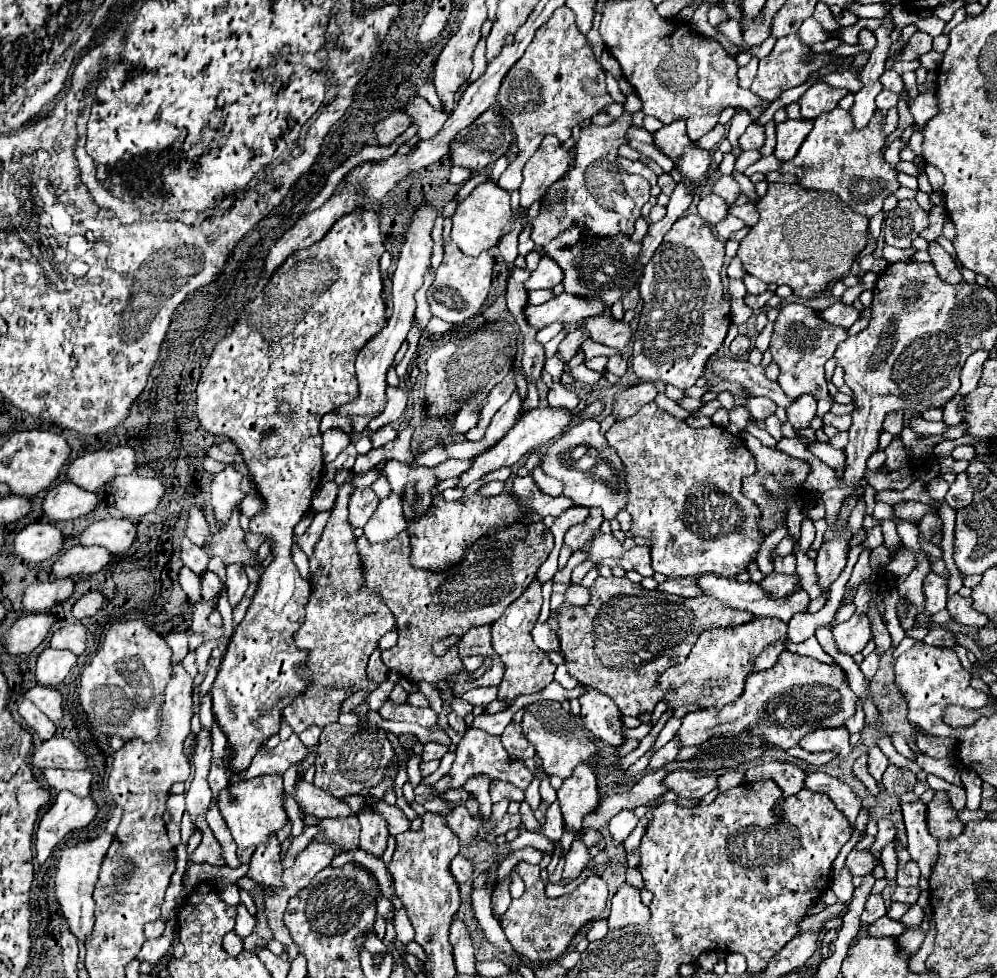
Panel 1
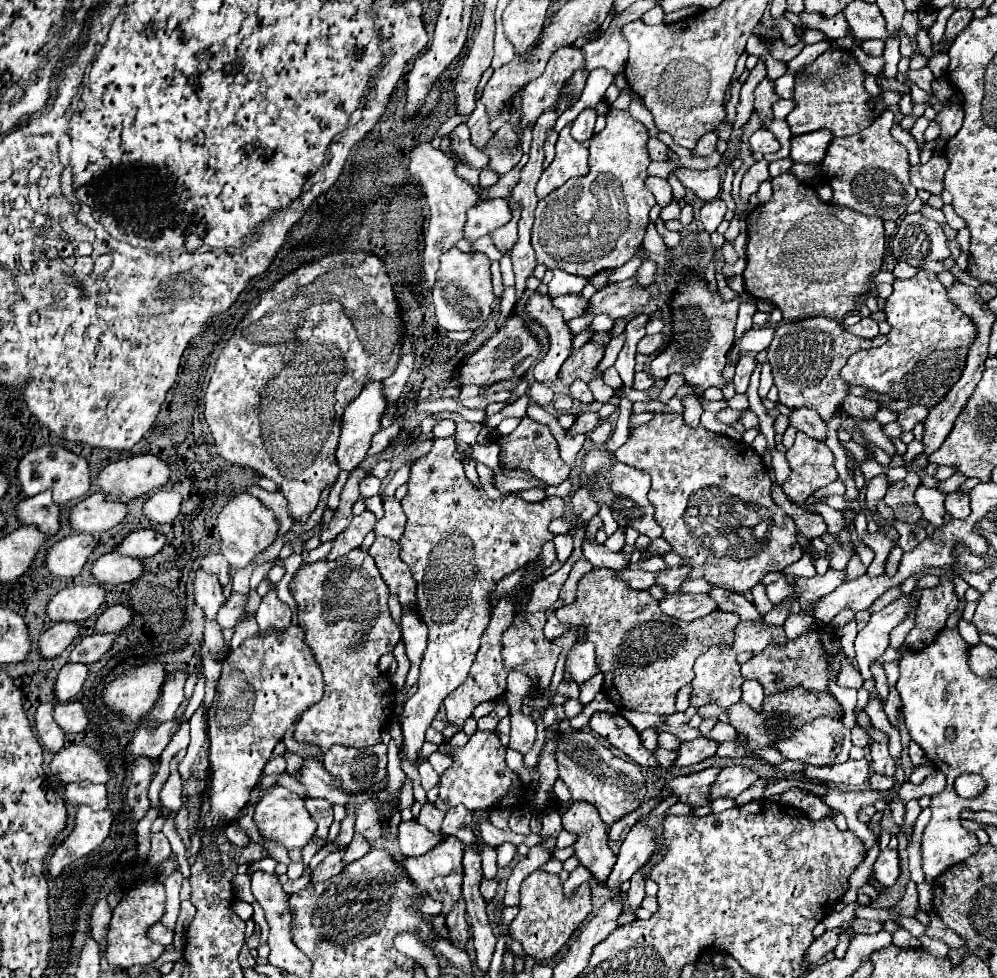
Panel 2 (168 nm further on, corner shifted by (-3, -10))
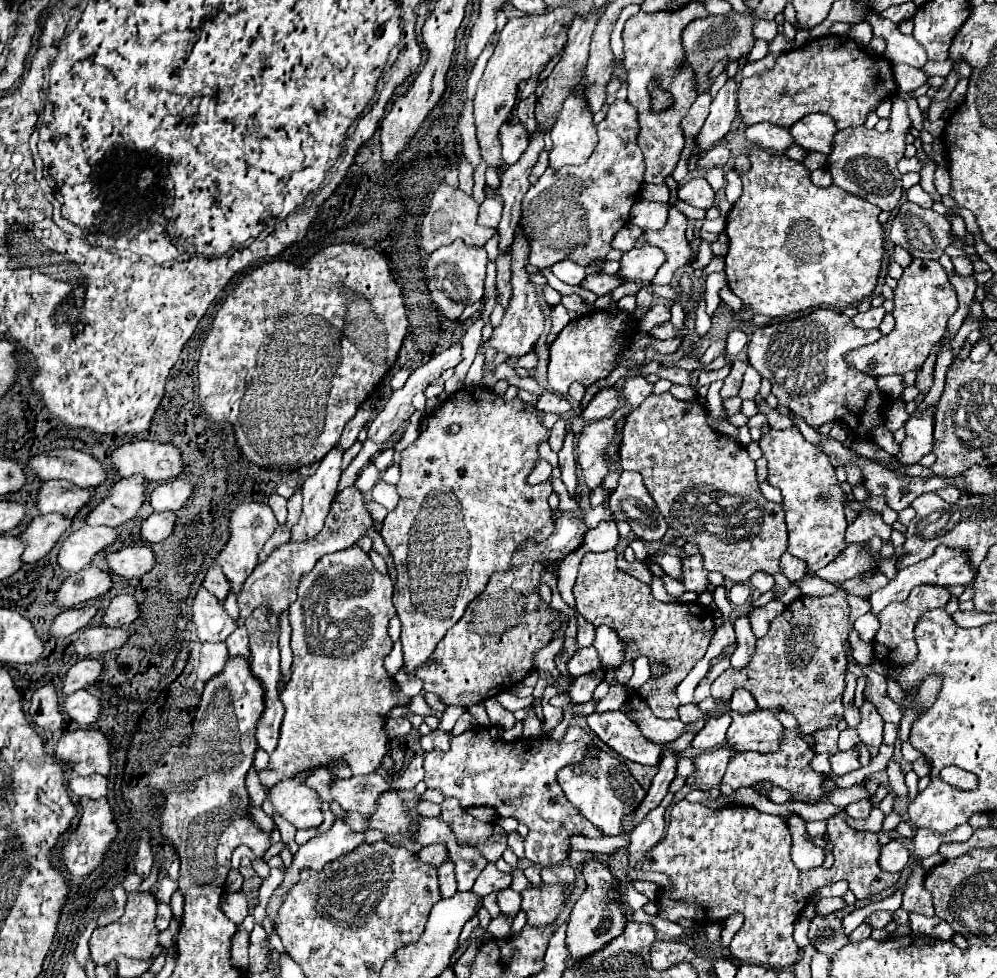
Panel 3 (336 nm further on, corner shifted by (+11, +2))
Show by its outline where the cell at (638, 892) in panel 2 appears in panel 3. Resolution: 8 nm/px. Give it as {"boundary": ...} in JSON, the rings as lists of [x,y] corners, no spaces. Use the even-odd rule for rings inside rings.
{"boundary":[[[674,792],[666,794],[664,802],[662,802],[658,808],[654,808],[654,810],[648,814],[648,818],[644,818],[644,820],[636,826],[636,830],[630,834],[632,844],[630,844],[630,848],[628,848],[628,854],[630,854],[630,868],[628,868],[628,872],[630,872],[630,876],[632,876],[634,880],[636,880],[636,876],[638,876],[638,872],[634,870],[636,860],[642,860],[642,856],[644,856],[650,848],[654,848],[654,846],[662,840],[662,836],[664,836],[664,812],[666,812],[666,808],[672,804],[672,798],[674,798]]]}

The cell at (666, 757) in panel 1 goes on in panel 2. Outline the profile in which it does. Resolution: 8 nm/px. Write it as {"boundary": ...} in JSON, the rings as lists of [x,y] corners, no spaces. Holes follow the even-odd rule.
{"boundary":[[[696,738],[696,740],[686,740],[680,744],[678,748],[678,756],[672,764],[672,768],[684,768],[684,766],[692,766],[698,764],[710,756],[714,756],[718,748],[718,742],[708,740],[708,738]]]}

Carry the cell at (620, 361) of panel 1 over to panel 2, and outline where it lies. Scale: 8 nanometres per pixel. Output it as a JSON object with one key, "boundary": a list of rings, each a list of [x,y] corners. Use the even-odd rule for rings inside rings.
{"boundary":[[[636,372],[636,376],[634,376],[634,388],[636,390],[648,390],[648,388],[652,388],[654,386],[654,378],[652,376],[648,376],[646,372]]]}

